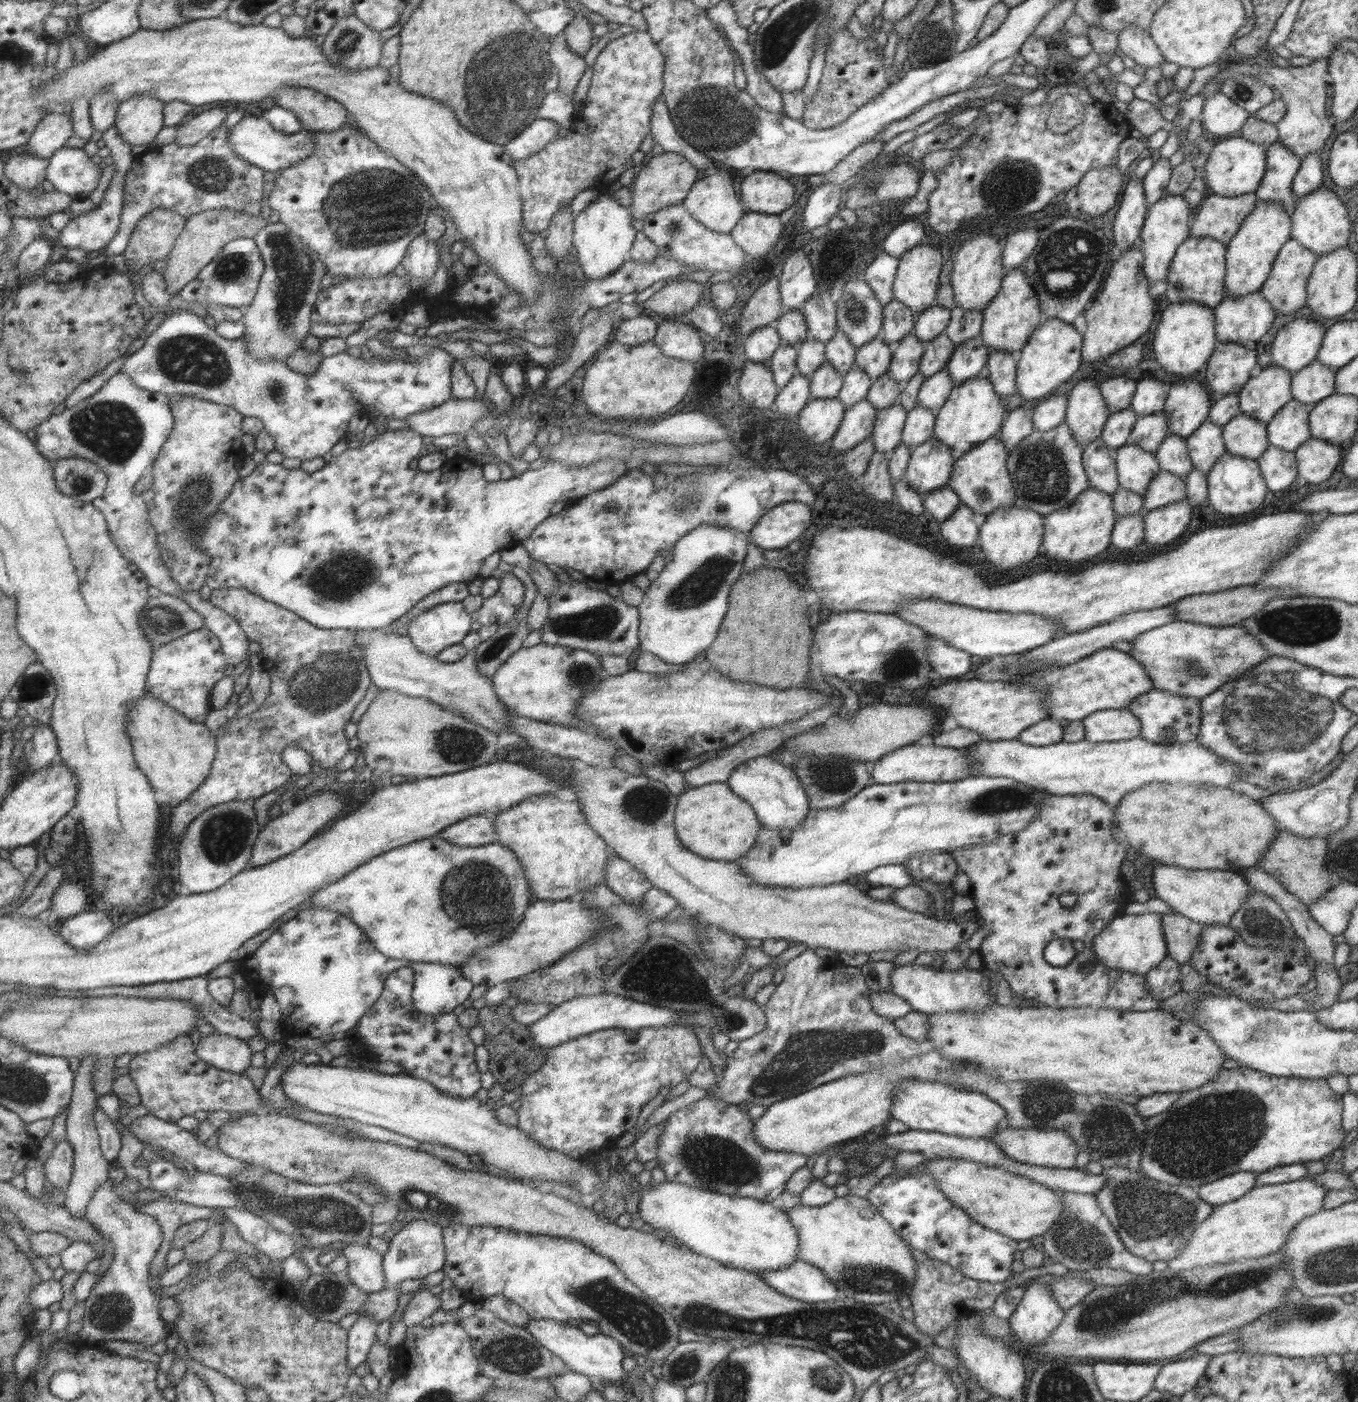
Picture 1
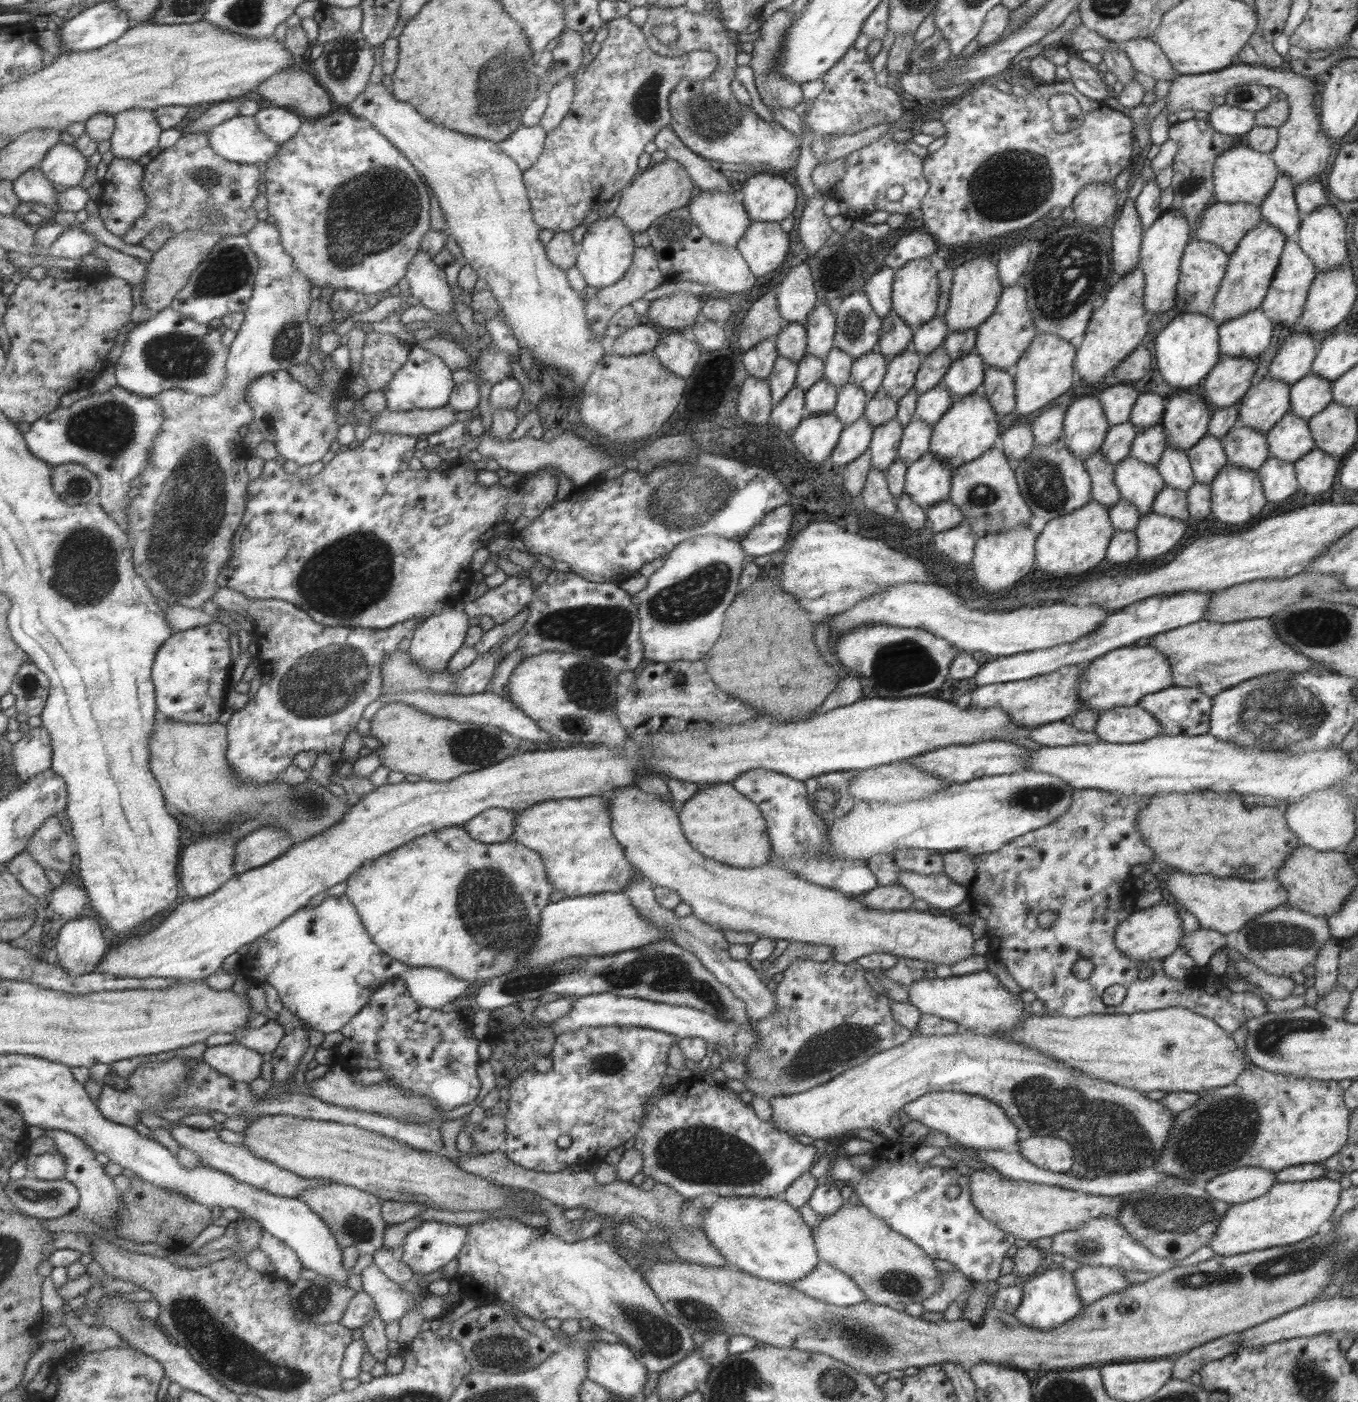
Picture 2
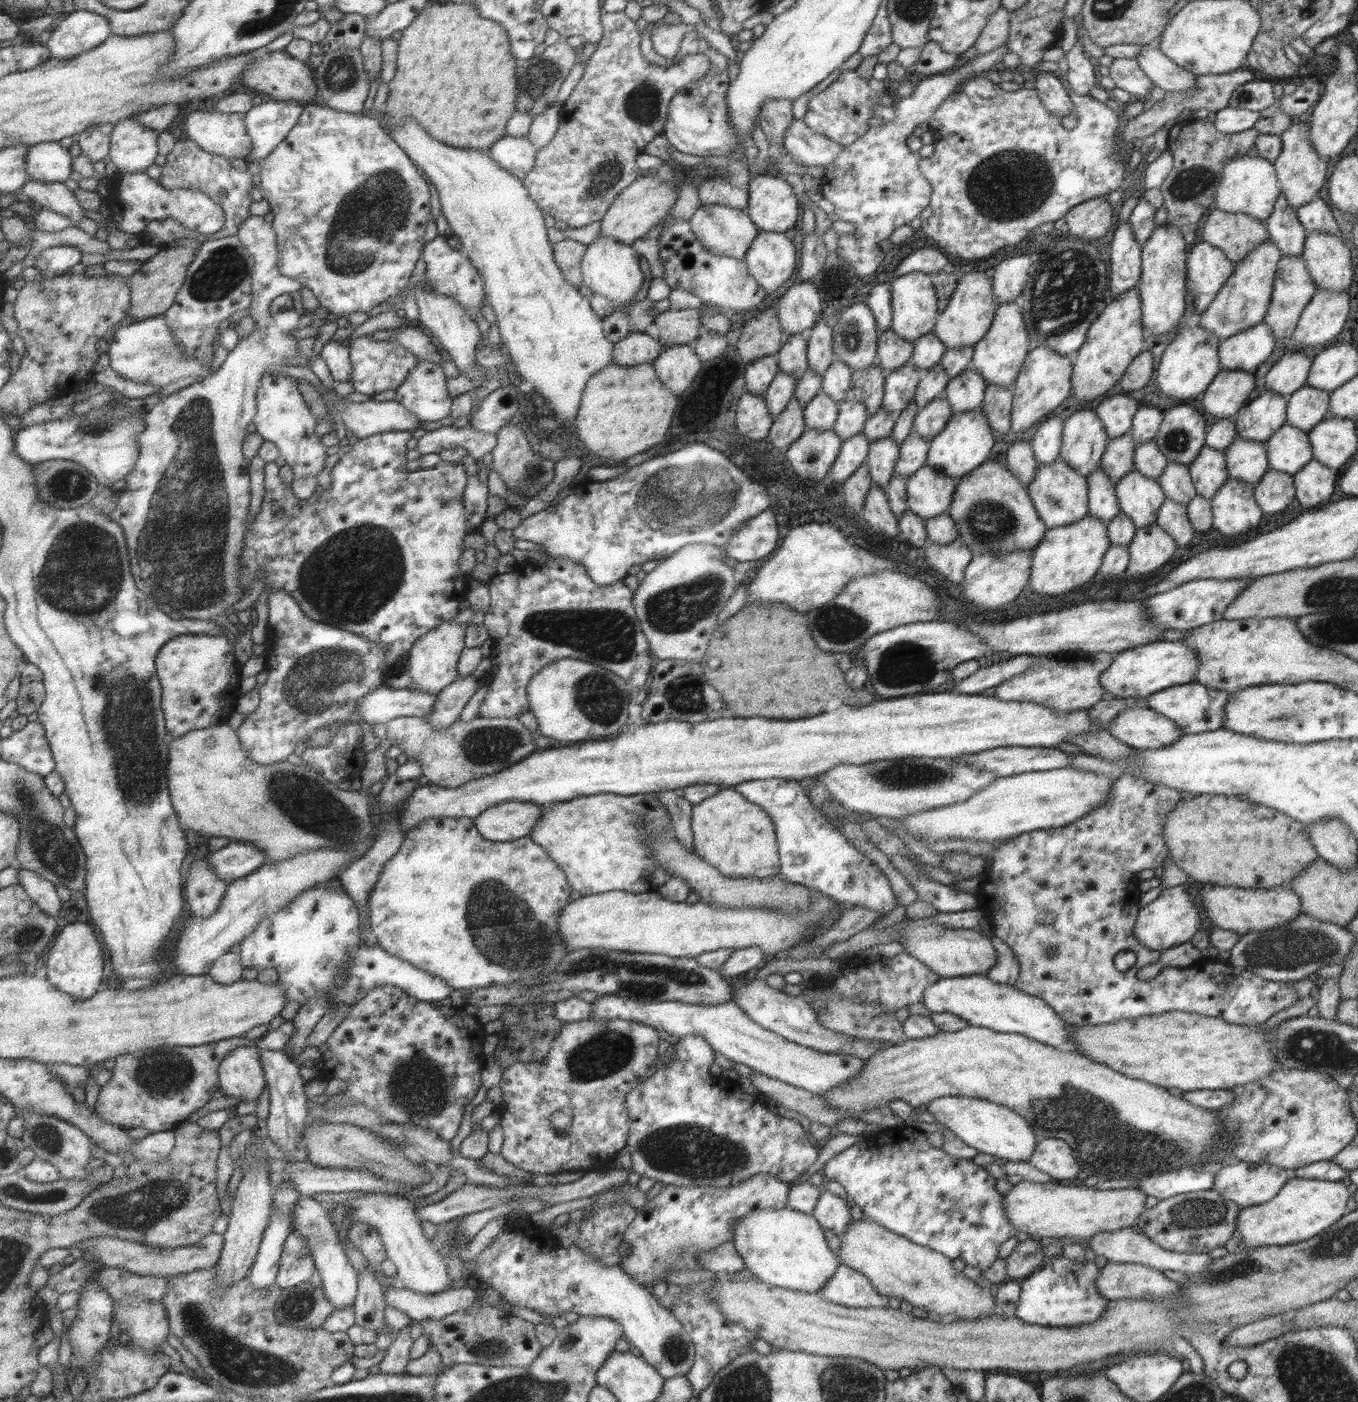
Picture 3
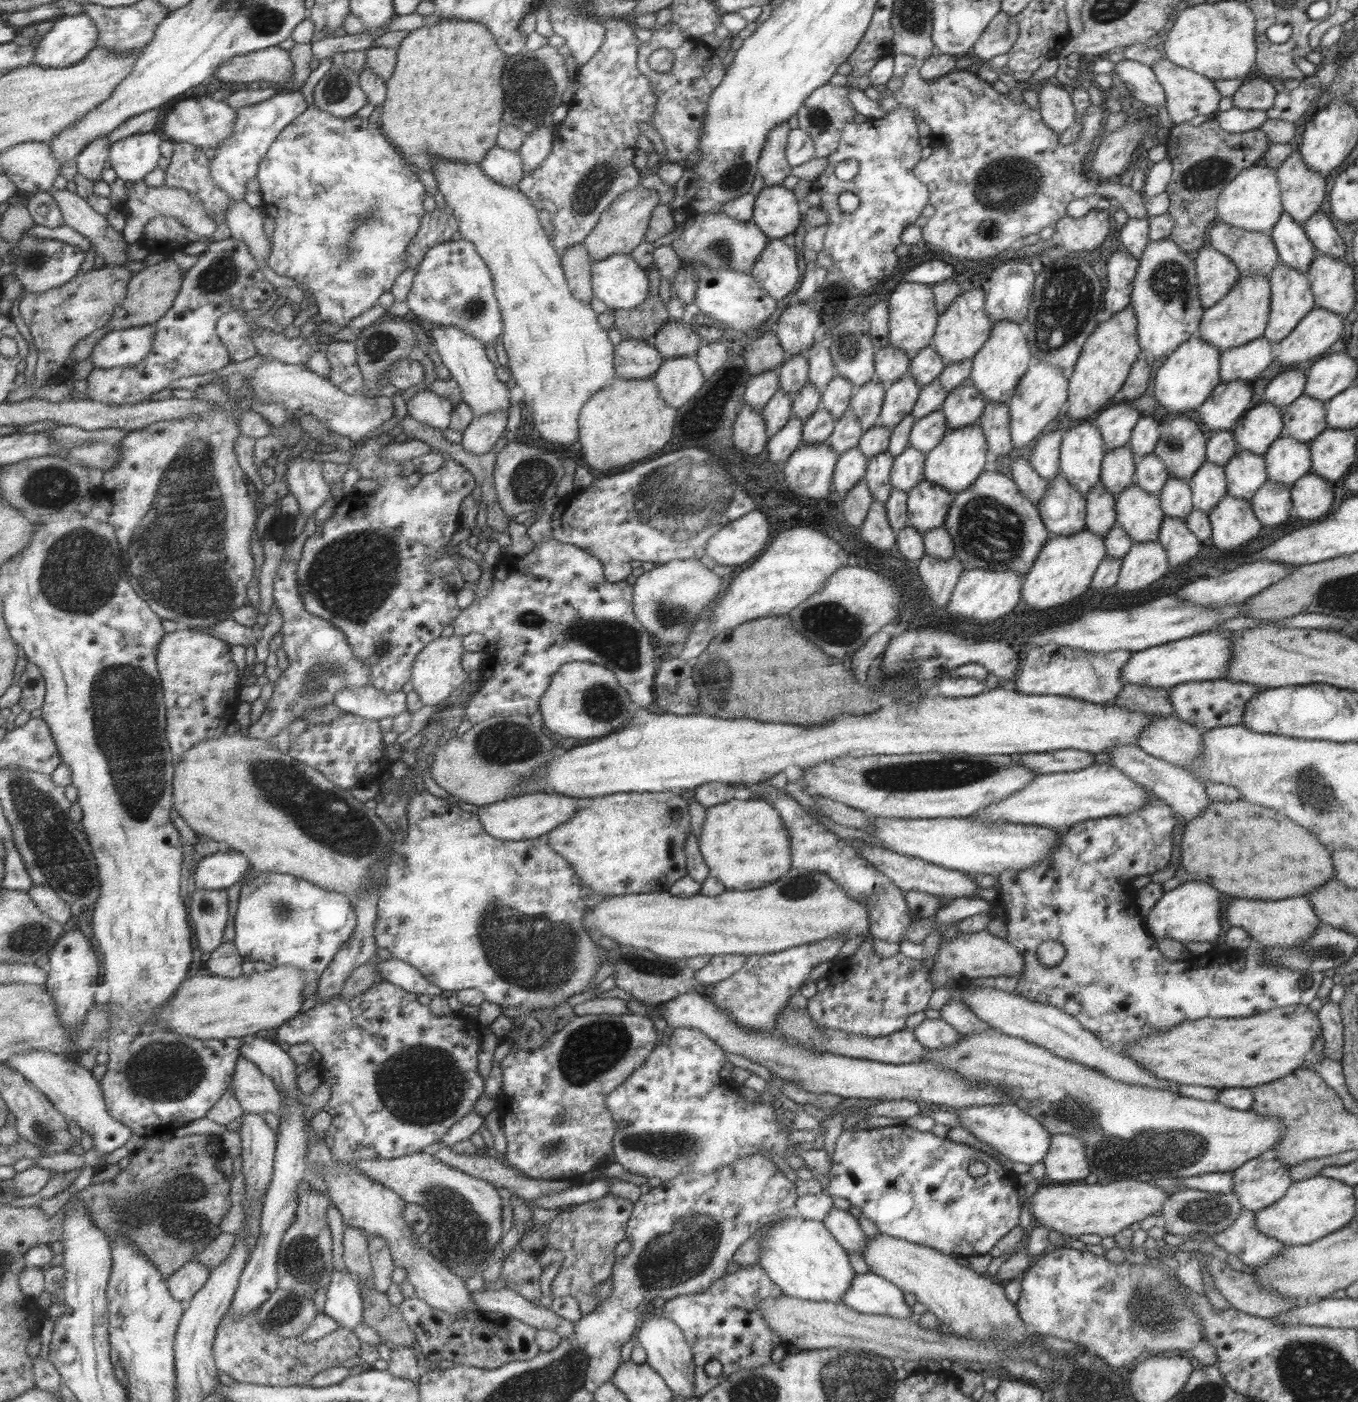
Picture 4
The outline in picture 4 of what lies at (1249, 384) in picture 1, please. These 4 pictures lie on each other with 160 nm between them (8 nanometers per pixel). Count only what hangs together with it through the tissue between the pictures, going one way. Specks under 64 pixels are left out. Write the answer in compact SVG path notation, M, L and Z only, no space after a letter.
M1261 402L1247 410L1231 428L1239 448L1264 455L1269 445L1283 434L1281 414L1281 408L1269 402Z

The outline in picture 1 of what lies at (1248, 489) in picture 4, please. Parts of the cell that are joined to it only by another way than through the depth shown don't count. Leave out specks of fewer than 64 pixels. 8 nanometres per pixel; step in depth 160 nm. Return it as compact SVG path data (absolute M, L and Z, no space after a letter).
M1245 414L1233 416L1222 426L1222 439L1226 452L1256 460L1268 444L1266 423Z

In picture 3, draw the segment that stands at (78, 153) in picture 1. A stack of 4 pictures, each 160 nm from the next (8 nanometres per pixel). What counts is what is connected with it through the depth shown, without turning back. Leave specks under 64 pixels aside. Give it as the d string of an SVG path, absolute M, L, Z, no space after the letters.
M43 142L30 146L28 171L33 179L44 183L62 183L71 178L75 160L69 147L60 142Z

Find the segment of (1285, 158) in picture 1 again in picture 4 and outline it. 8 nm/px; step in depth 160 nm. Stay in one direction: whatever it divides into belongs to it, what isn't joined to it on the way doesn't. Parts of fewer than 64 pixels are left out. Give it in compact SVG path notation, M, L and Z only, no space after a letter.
M1283 211L1273 225L1270 237L1279 255L1279 262L1306 274L1316 250L1302 226Z

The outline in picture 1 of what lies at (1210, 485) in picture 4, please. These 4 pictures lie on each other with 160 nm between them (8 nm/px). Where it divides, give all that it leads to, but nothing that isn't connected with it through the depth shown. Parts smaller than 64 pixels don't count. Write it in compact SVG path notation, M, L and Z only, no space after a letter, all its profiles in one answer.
M1209 420L1203 421L1185 438L1186 447L1193 466L1204 475L1218 456L1226 453L1222 439L1222 426Z

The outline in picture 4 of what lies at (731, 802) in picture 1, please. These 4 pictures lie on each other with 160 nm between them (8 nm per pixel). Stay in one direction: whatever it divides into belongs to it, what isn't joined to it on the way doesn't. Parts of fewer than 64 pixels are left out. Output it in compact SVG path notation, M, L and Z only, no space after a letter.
M731 798L723 804L715 804L705 808L705 817L698 836L698 849L702 859L709 869L709 875L715 877L727 891L747 891L758 889L771 884L781 876L787 874L791 868L790 850L785 827L770 803L763 799L737 800Z

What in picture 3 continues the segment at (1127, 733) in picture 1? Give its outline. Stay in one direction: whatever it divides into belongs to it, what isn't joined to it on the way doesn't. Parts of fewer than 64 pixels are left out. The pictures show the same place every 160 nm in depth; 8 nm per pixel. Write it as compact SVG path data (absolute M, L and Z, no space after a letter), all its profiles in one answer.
M1127 705L1108 722L1109 735L1133 750L1157 750L1185 735L1162 714L1141 705Z

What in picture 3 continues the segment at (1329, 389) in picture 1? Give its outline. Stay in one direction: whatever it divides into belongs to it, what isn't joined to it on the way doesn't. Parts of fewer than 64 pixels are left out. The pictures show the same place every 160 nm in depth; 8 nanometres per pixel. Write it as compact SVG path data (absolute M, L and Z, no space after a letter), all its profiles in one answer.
M1305 385L1287 396L1286 423L1303 432L1329 416L1330 393Z

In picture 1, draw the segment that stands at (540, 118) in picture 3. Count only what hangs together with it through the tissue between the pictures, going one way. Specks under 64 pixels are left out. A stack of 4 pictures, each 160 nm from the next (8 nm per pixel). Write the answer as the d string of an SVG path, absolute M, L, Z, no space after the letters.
M563 31L552 38L546 54L550 64L558 74L558 86L556 89L564 95L569 95L572 101L574 88L583 72L585 72L584 58L577 56L567 46Z

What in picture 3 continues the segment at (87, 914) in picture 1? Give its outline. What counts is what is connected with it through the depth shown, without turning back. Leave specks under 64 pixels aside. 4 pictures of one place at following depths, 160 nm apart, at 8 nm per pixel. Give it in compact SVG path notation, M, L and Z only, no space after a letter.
M75 922L60 930L50 951L47 966L47 978L63 992L72 994L77 1000L90 999L97 994L105 978L105 948L99 942L95 930L87 922Z

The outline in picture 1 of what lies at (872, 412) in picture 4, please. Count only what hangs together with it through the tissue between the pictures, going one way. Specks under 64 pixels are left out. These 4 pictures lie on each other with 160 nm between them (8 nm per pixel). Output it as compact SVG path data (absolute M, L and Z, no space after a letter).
M881 337L871 339L871 342L856 348L854 364L874 381L878 376L887 372L891 360L892 346L883 343Z

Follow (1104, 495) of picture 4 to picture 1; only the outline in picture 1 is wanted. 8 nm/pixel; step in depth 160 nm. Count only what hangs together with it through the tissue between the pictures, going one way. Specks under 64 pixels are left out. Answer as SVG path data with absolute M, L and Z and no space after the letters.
M1100 436L1082 447L1082 465L1090 486L1111 496L1119 487L1115 453L1116 448L1108 447Z

